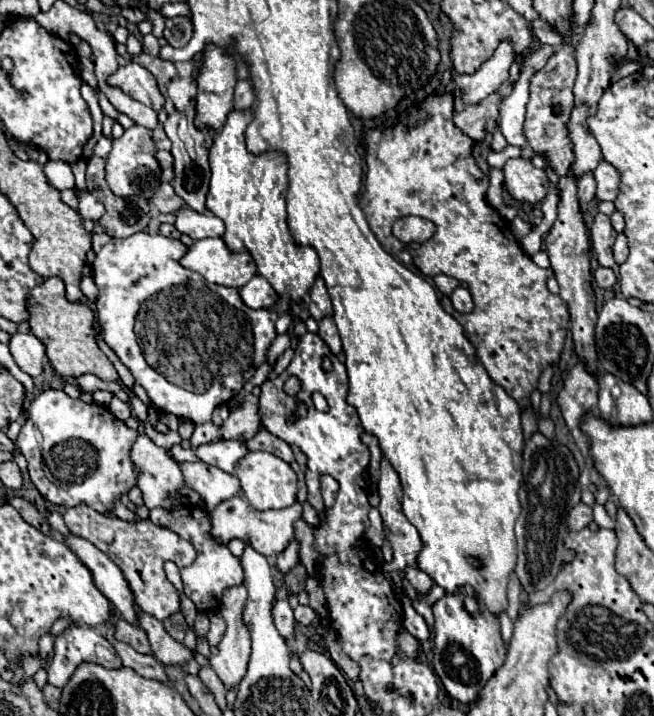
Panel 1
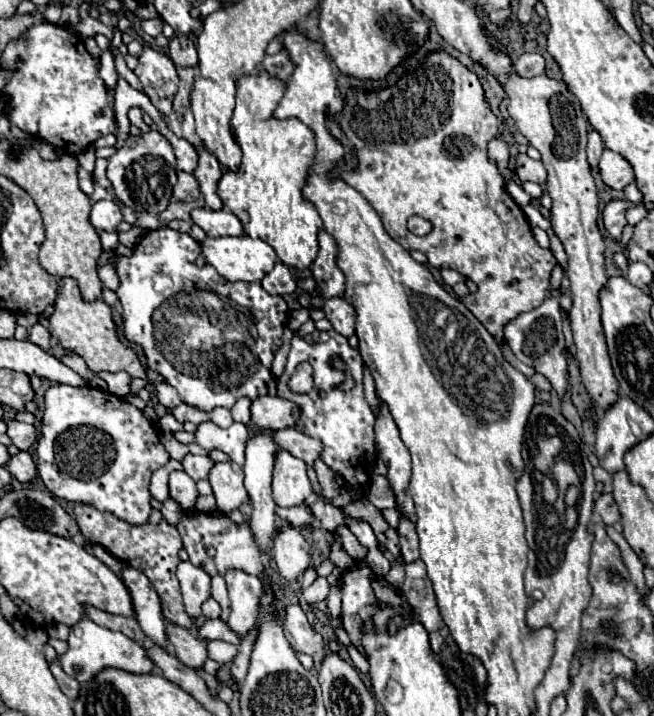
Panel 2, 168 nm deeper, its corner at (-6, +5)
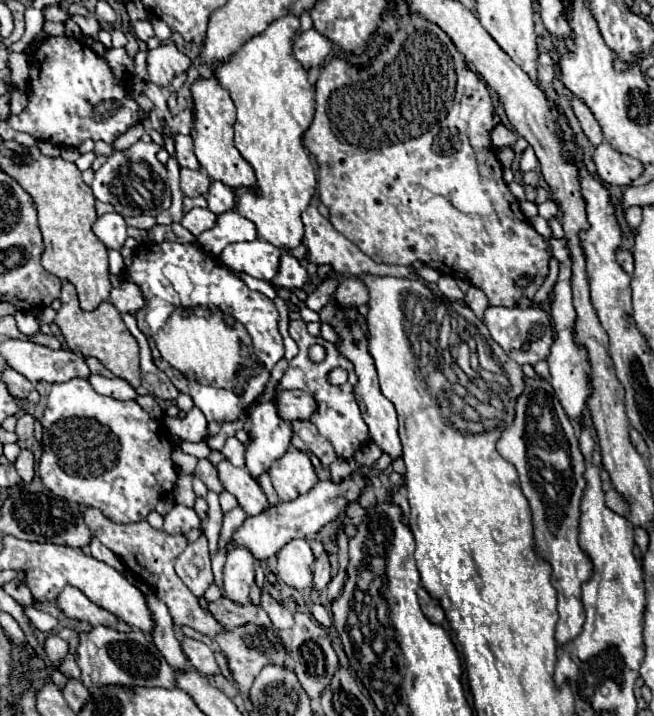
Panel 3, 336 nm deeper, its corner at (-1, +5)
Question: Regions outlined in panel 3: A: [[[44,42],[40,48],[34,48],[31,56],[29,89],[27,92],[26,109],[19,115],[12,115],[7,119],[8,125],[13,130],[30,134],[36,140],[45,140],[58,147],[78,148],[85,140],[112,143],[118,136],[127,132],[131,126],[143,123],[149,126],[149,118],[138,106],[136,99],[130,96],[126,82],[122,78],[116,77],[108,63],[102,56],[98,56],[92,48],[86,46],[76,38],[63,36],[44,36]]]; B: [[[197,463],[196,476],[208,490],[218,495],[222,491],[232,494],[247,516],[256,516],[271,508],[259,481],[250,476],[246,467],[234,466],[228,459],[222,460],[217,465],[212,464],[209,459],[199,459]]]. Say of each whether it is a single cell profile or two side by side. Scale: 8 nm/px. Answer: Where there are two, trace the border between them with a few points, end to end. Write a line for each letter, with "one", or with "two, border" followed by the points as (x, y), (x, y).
A: one
B: two, border (217, 465), (216, 472), (225, 490)

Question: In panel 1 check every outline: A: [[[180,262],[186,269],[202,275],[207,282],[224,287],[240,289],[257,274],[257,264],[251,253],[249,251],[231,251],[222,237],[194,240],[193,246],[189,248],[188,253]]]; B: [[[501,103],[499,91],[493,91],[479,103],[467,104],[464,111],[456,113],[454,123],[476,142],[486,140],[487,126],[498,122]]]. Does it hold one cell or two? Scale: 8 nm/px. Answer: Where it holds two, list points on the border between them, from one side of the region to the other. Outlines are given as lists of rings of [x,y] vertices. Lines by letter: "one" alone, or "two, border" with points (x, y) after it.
A: one
B: one

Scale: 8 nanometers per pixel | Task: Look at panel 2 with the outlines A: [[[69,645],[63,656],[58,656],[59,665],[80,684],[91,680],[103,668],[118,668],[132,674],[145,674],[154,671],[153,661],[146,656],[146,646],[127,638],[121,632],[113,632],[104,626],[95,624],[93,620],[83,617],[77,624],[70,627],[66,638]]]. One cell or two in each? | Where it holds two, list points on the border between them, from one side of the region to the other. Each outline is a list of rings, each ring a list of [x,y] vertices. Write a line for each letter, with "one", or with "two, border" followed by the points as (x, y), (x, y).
A: one

